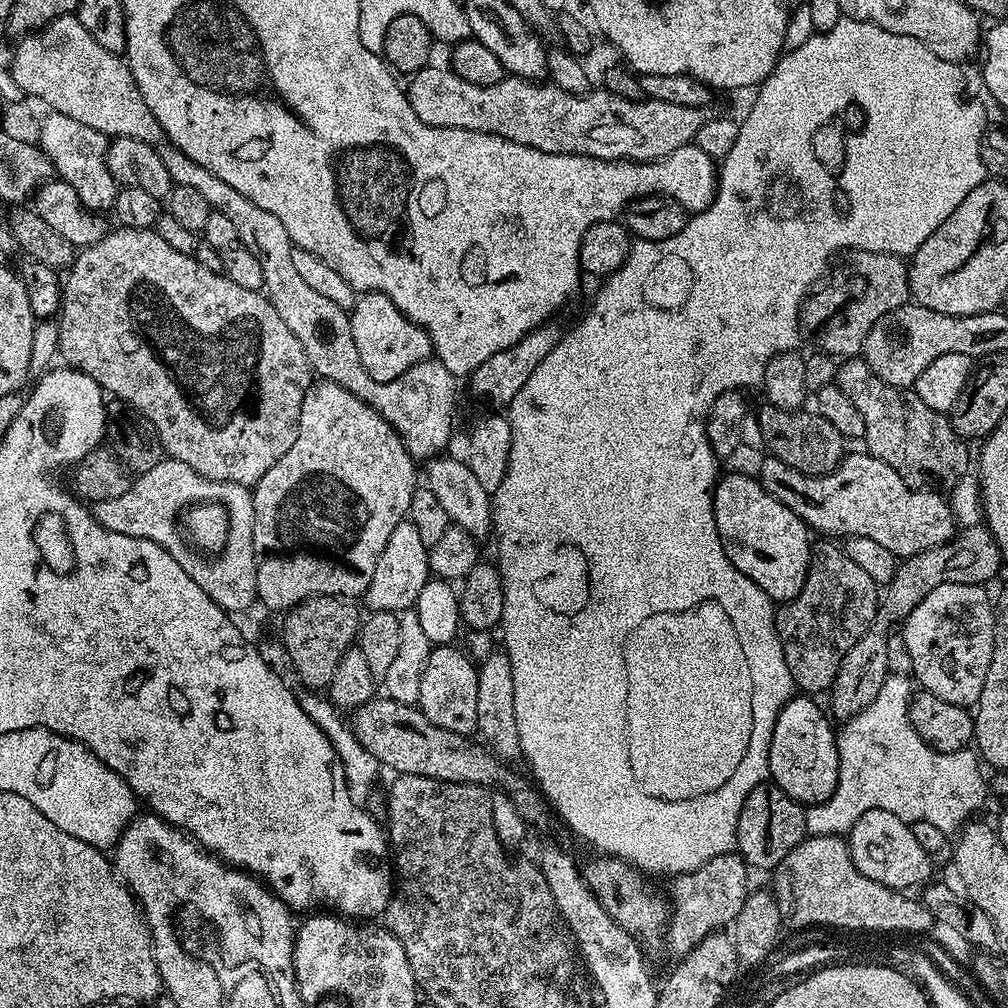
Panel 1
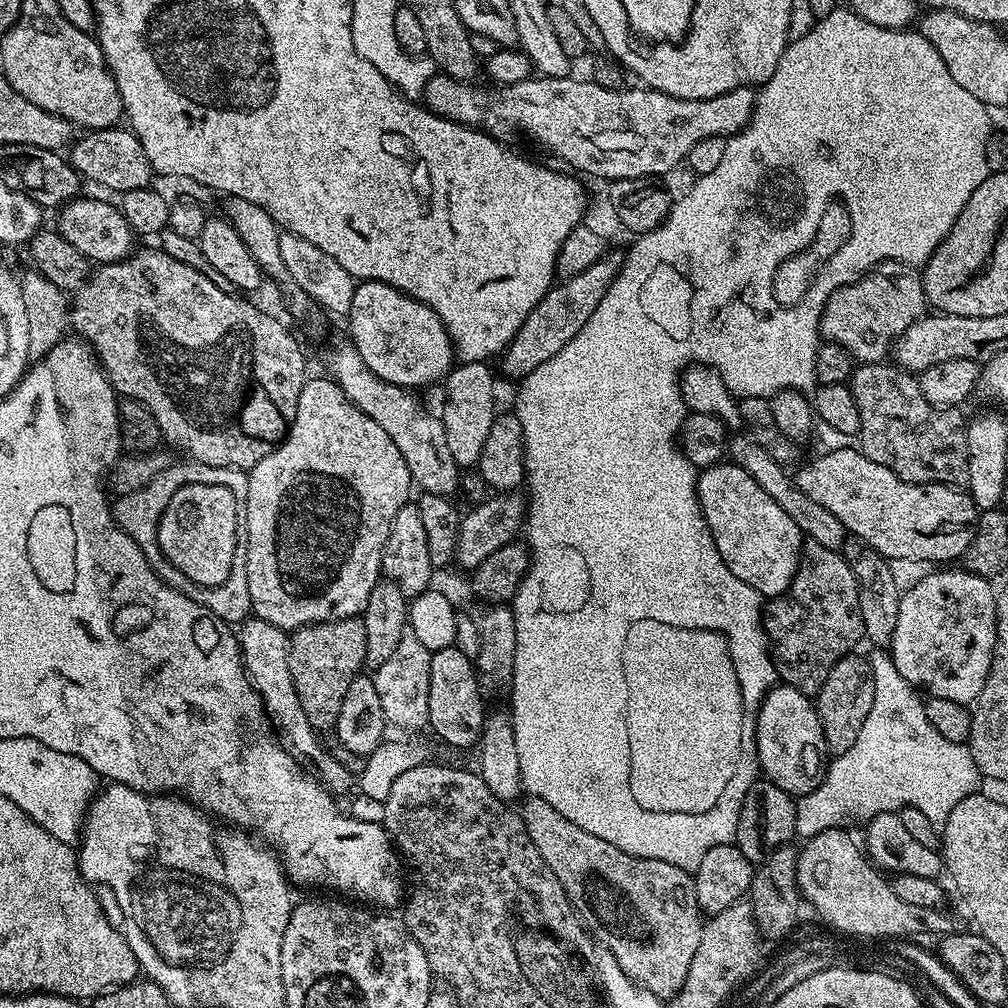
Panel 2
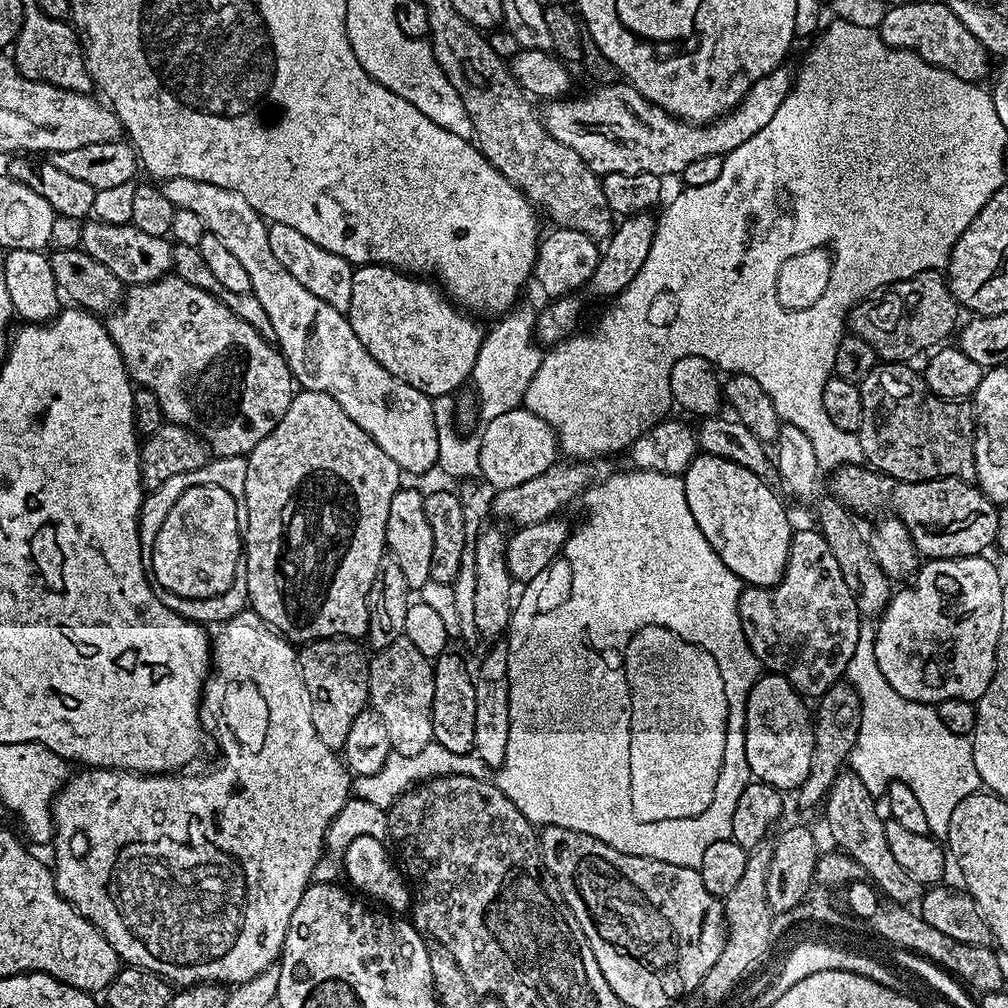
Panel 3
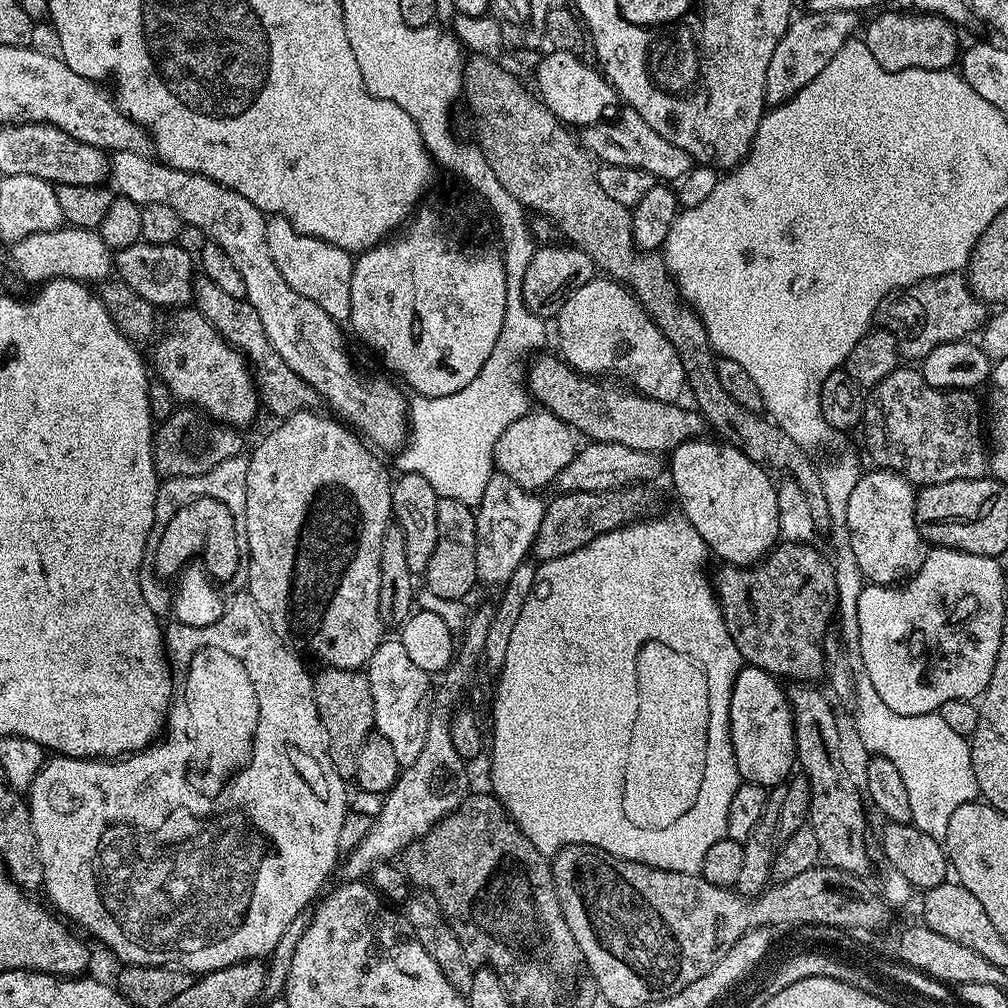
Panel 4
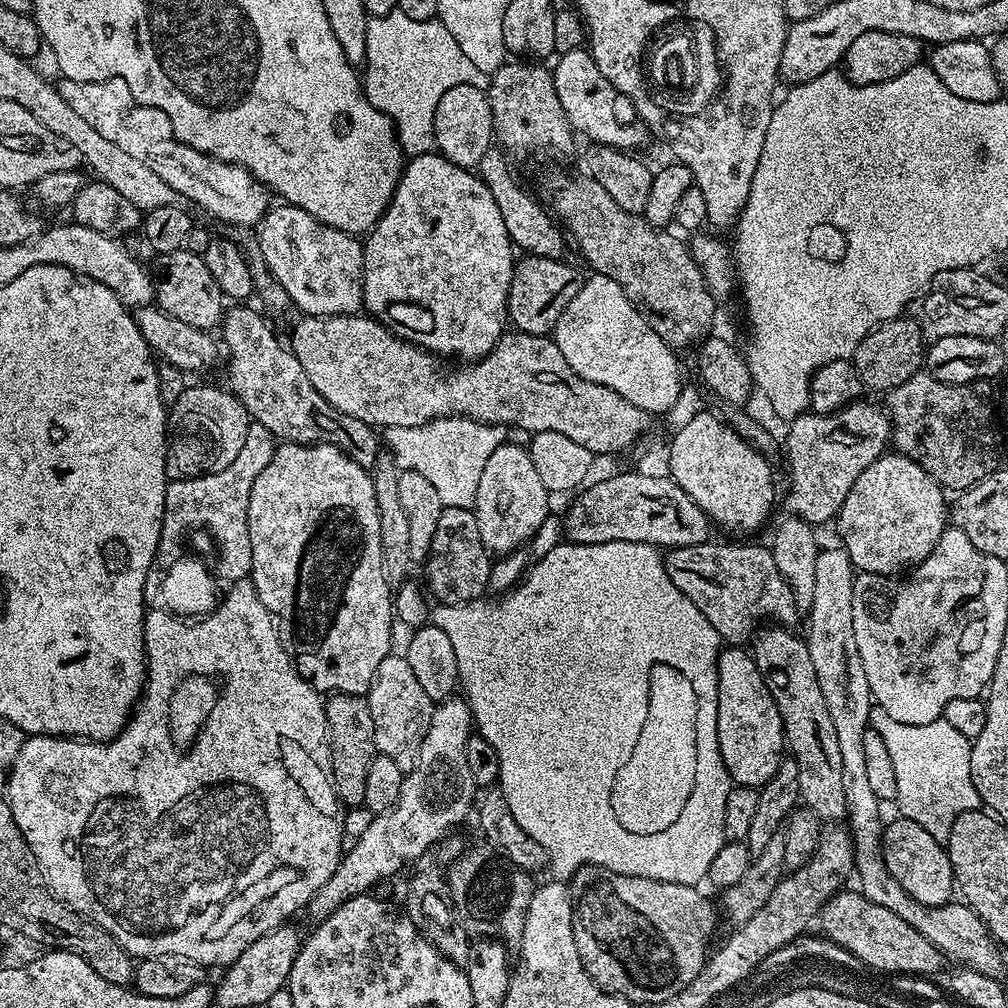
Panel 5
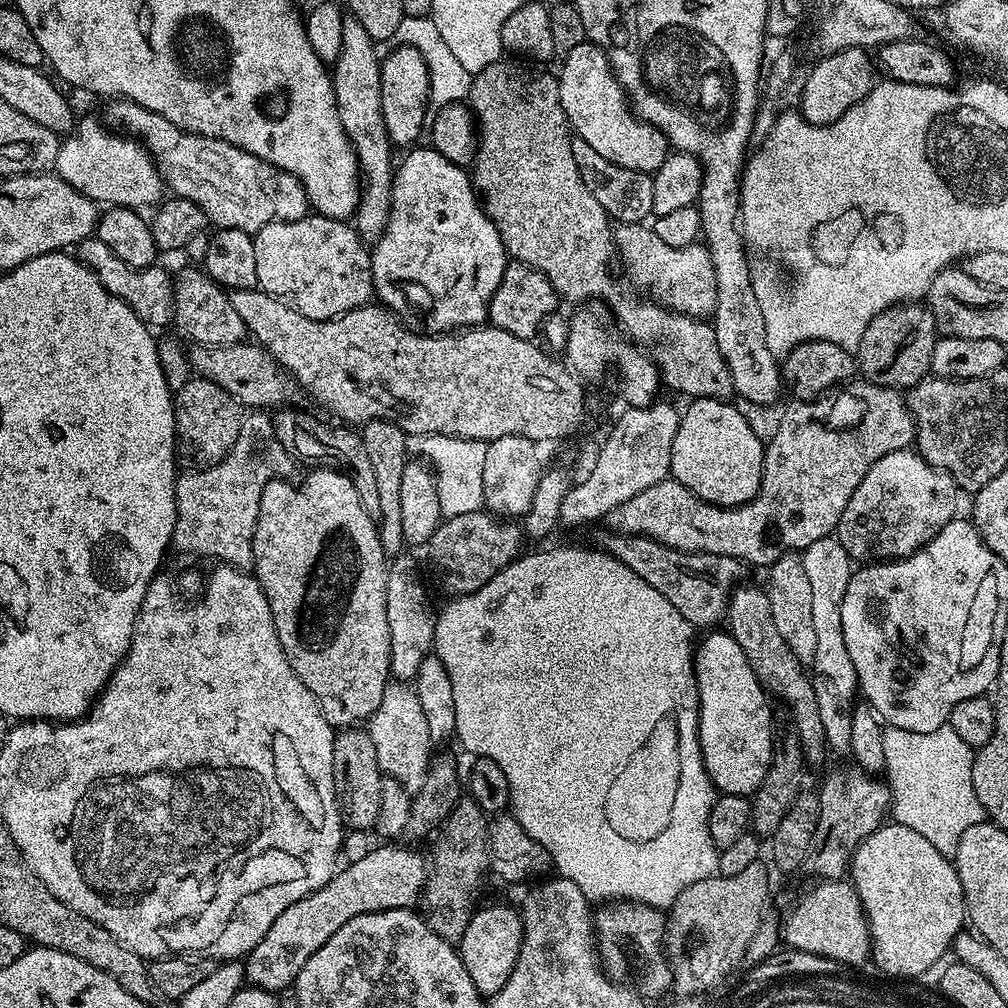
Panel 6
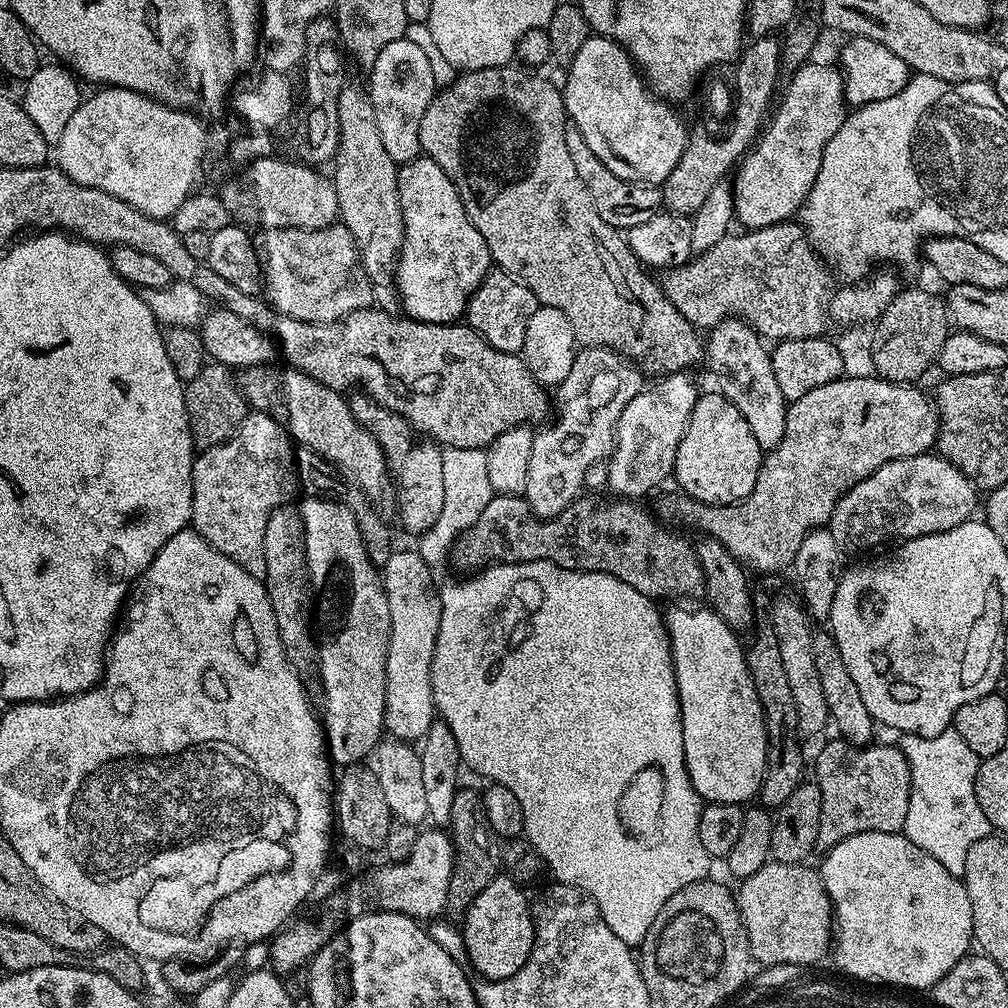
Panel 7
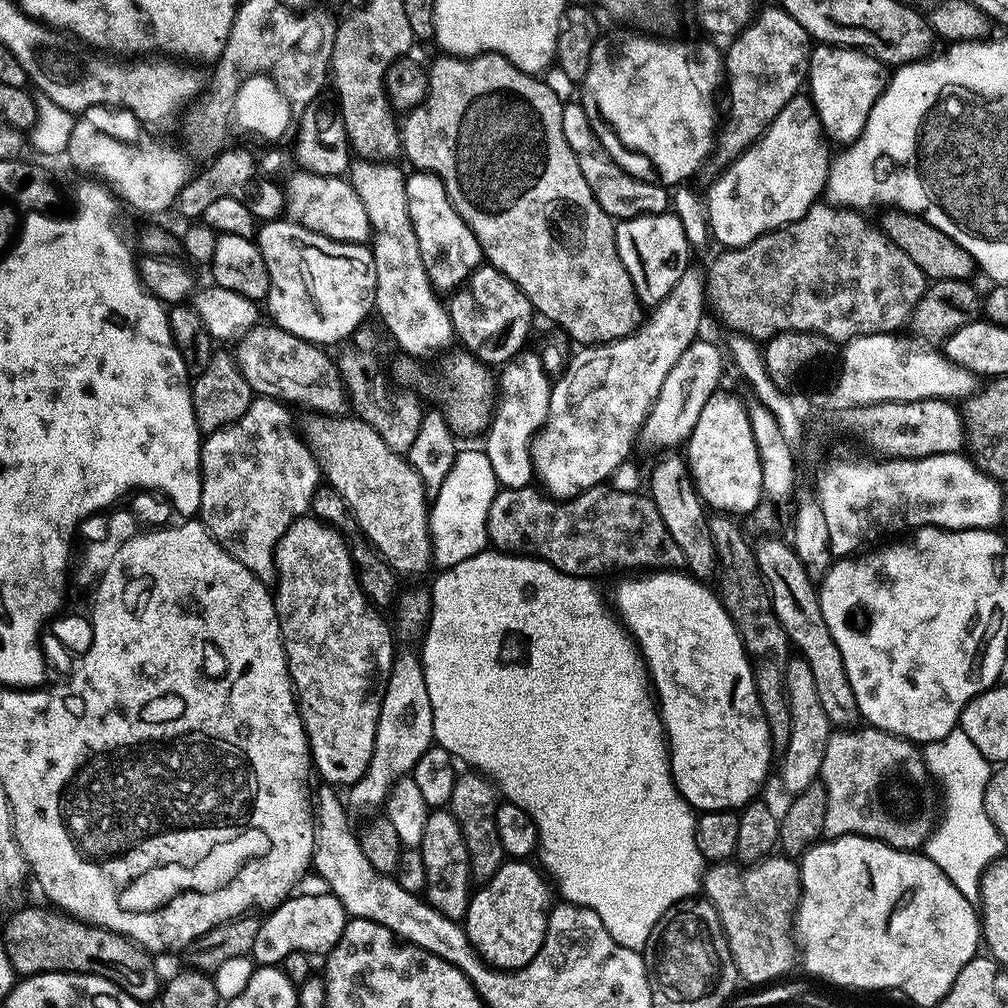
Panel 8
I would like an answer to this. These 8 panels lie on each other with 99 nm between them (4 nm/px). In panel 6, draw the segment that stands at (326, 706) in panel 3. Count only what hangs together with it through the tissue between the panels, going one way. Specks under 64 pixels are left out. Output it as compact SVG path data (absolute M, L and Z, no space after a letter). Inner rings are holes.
M353 726L335 733L332 773L341 820L349 829L375 829L378 806L382 806L382 782L385 777L378 766L374 738L370 738L370 734L363 727Z

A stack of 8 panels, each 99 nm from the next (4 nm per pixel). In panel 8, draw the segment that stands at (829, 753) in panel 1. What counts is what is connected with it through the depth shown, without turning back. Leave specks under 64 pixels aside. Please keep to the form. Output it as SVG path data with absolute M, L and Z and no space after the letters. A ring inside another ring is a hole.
M648 570L643 574L632 574L627 578L629 580L624 580L620 585L616 588L616 608L614 604L614 612L618 617L621 624L624 625L629 636L632 637L635 645L640 650L640 655L644 658L644 666L648 670L648 675L650 677L650 687L656 697L656 706L660 710L660 721L662 722L662 726L664 727L664 739L668 746L668 765L670 766L670 770L672 771L672 781L674 782L674 786L678 790L678 794L682 797L685 802L687 802L690 807L693 808L697 813L701 812L709 812L710 810L714 810L715 808L731 808L733 810L739 810L744 807L745 804L751 804L753 800L757 799L761 795L760 787L764 784L764 779L768 776L768 767L773 767L774 764L774 756L772 760L772 751L774 751L774 745L772 742L772 729L768 727L768 723L766 722L766 714L762 710L762 702L760 701L760 695L758 694L758 690L754 686L754 674L752 673L752 663L748 661L748 655L746 654L746 650L742 646L742 638L738 634L738 630L734 626L734 622L730 618L730 614L726 614L726 610L724 609L724 604L720 601L719 595L715 591L712 592L707 587L709 586L703 580L697 580L695 576L689 574L684 570Z

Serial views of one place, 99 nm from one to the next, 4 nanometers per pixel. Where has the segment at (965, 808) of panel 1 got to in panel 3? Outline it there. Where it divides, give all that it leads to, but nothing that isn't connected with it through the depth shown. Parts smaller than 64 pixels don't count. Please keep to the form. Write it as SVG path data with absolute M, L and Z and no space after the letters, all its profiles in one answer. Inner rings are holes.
M861 631L858 644L854 646L852 661L848 663L850 683L860 699L860 729L856 745L850 757L850 771L859 778L870 790L876 794L887 789L893 780L902 782L914 790L918 797L918 803L926 814L926 826L929 833L936 838L944 838L947 834L947 826L950 824L950 814L954 806L966 798L981 791L982 785L978 778L978 766L974 766L974 750L971 739L967 736L954 734L954 730L948 729L938 718L935 707L931 704L919 704L913 700L902 698L888 682L882 678L882 670L878 670L878 660L874 658L875 635L871 631Z

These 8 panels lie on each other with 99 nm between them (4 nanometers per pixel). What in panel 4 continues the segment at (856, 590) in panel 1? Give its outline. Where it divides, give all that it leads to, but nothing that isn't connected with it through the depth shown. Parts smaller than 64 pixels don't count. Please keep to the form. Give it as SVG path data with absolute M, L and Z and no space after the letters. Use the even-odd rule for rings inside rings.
M780 542L755 564L724 566L714 576L716 599L720 602L730 638L734 638L734 646L738 646L741 661L788 682L816 682L819 676L821 679L825 675L825 643L830 636L828 627L832 624L832 615L836 612L836 572L814 545L812 542Z

